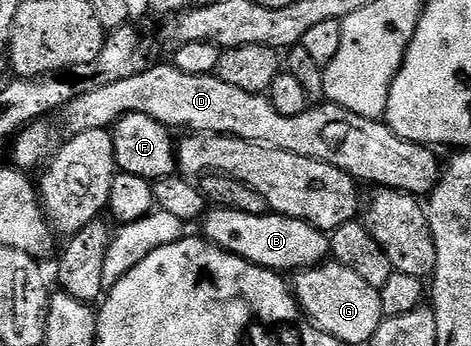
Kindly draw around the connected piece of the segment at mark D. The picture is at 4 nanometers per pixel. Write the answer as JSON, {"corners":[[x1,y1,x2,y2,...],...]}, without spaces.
{"corners":[[155,63,132,77,117,79,116,82,99,86,73,99,65,109,72,134,107,129,130,113,149,115,149,119,157,119,157,123,167,126,172,131,187,129,183,131,220,133,226,137,236,137,258,145,268,145,274,149,289,151,293,155,305,155,305,159,324,161,345,171,360,183,368,181,371,187,396,189,398,193,408,193,410,197,420,199,430,198,444,171,441,161,439,165,439,157,435,154,438,152,434,148,401,139,388,127,386,120,365,119,361,115,353,115,353,111,345,111,339,105,330,103,319,103,314,107,308,107,301,115,281,115,281,111,273,107,270,96,241,91,241,87,233,87,225,83,225,79,210,73,186,74,174,63,167,63,167,65]]}

